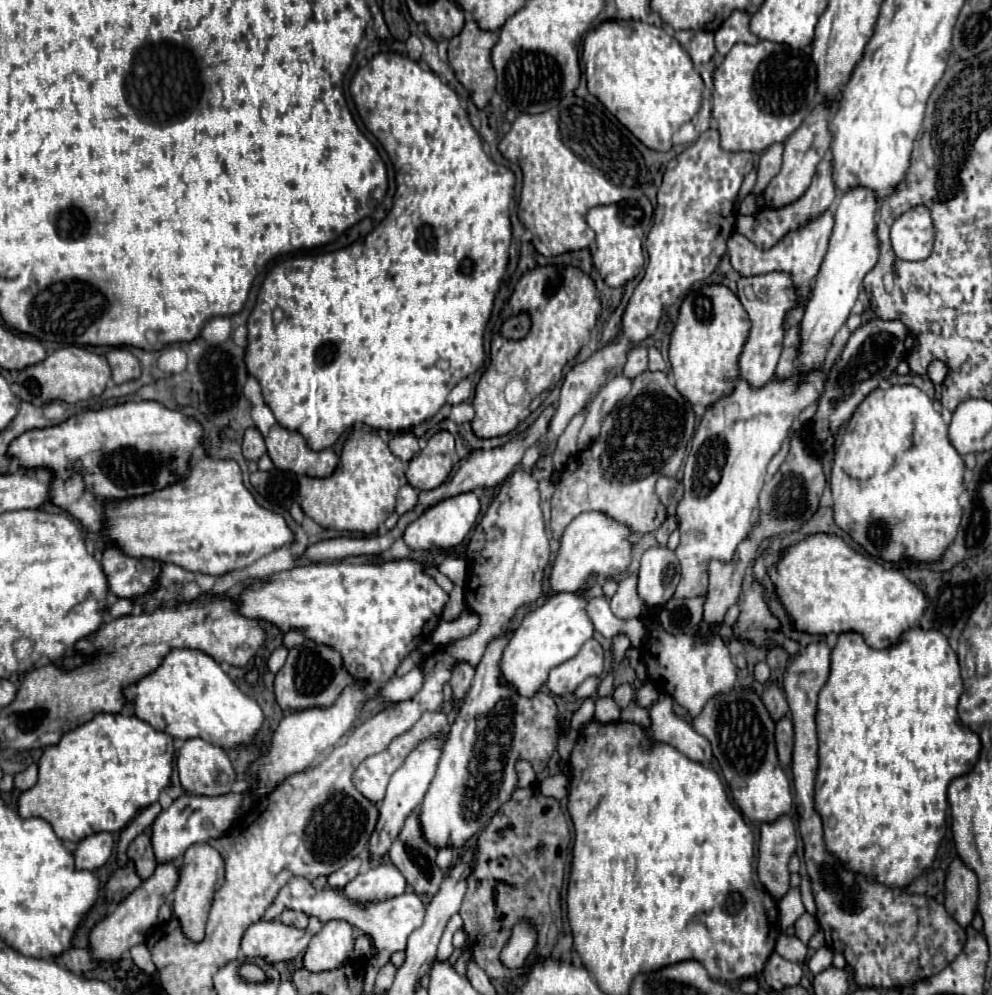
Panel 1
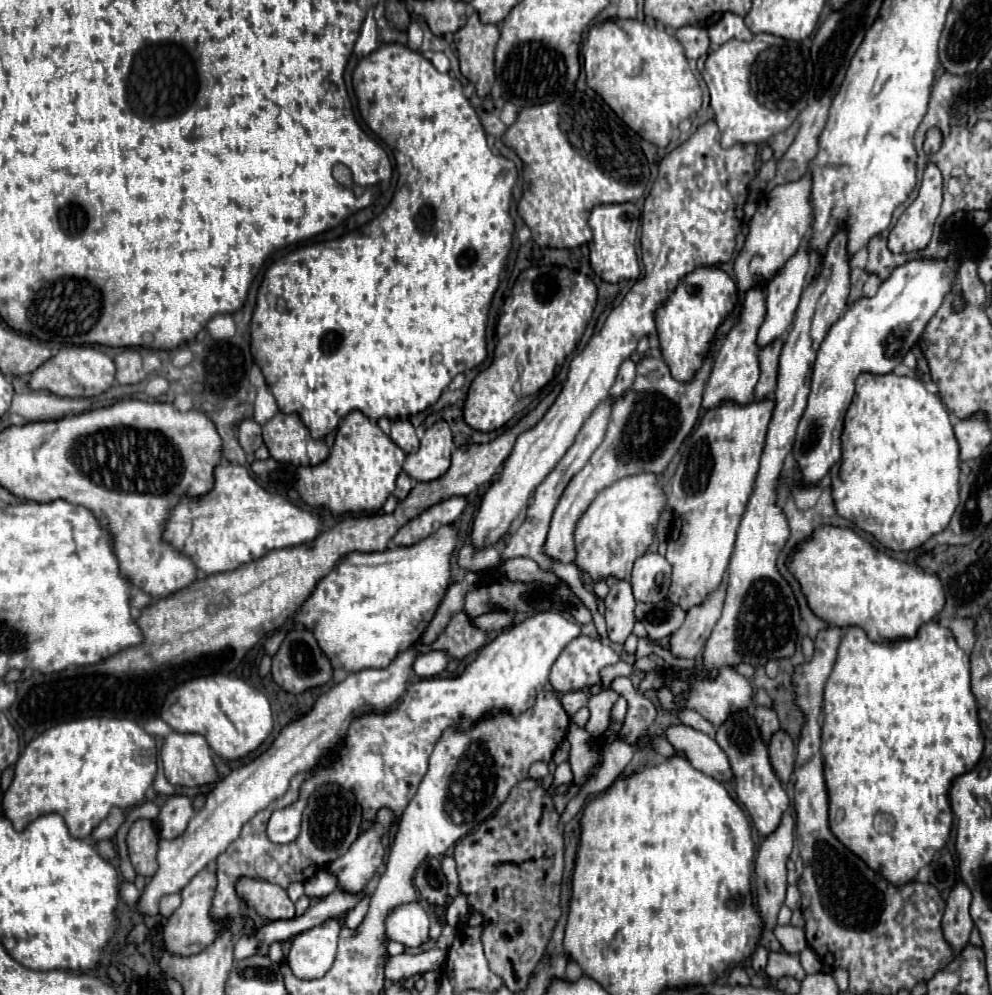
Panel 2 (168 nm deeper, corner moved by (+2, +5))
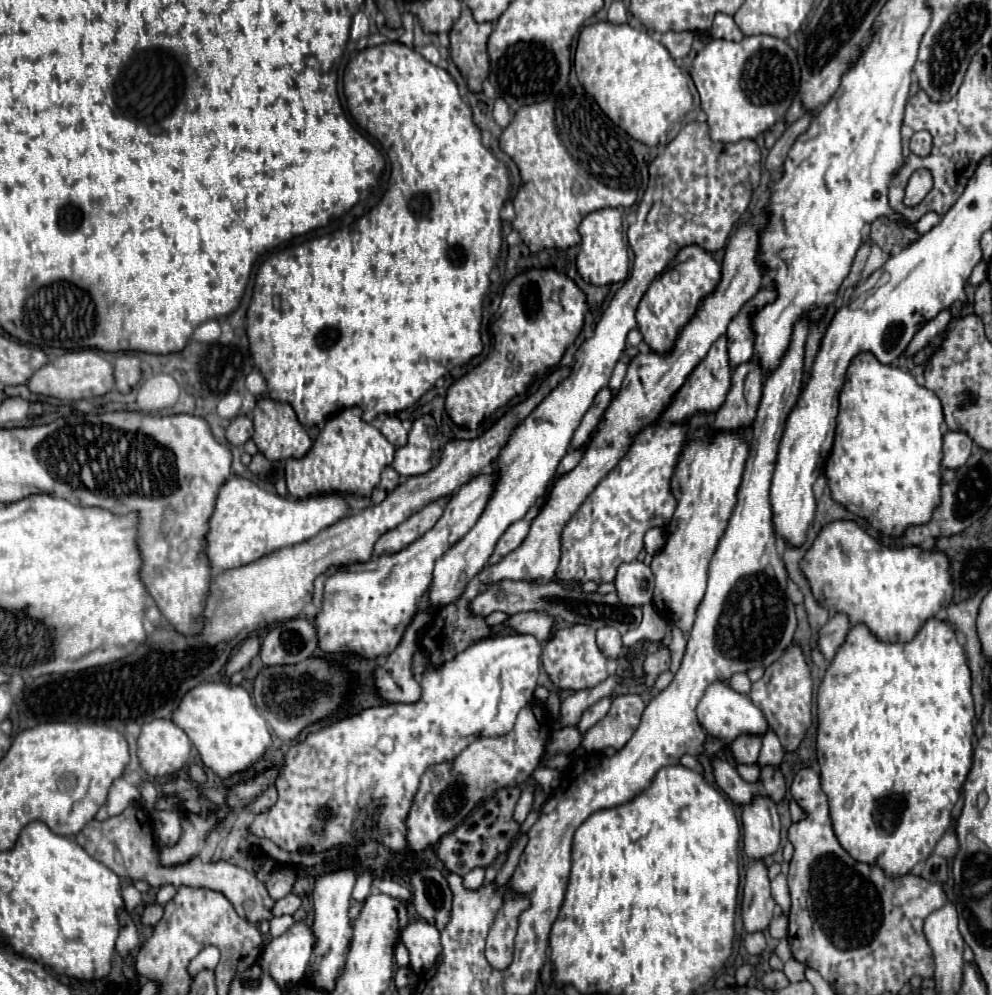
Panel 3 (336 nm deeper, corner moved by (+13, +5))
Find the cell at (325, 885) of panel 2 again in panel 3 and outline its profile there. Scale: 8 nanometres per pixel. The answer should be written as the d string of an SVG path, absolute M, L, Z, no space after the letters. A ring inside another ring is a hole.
M288 893L284 899L276 901L276 905L274 905L274 915L284 915L284 913L292 915L294 911L300 909L300 905L302 905L300 895L296 895L296 893Z

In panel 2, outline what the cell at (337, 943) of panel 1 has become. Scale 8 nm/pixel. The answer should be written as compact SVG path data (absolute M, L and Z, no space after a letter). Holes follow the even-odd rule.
M333 919L325 921L325 925L317 925L305 933L299 933L291 941L287 965L295 977L317 979L331 969L337 953L339 929L339 923Z

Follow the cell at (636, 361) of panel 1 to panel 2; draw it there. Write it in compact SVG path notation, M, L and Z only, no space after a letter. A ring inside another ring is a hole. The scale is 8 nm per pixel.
M627 359L621 369L619 369L619 375L617 375L617 381L613 385L613 389L609 391L609 397L613 397L613 401L617 401L635 381L635 363L631 359Z

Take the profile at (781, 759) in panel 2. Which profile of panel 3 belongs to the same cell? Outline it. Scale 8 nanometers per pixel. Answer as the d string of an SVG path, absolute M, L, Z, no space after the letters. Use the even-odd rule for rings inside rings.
M772 765L760 767L760 785L762 785L762 791L764 791L772 801L778 803L778 801L784 797L786 783L784 783L782 771L780 771L778 767L772 767Z

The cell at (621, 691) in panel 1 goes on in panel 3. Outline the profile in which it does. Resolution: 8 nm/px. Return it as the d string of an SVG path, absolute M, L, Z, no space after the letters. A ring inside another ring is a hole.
M576 725L572 727L564 727L552 733L548 745L546 745L546 753L572 753L578 745L582 743L582 733Z

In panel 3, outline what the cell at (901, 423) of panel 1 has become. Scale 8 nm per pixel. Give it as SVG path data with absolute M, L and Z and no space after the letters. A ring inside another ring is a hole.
M872 353L854 357L840 391L836 437L826 463L832 499L846 511L866 519L882 535L902 537L906 529L928 523L942 499L942 421L940 399L926 387L920 387L910 373L882 365Z

